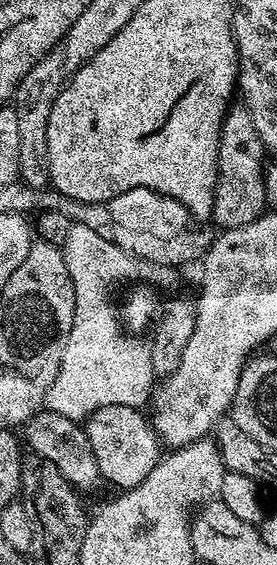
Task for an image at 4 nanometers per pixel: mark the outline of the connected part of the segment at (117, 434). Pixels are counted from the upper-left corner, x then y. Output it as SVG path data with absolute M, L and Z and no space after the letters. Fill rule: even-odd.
M112 405L99 407L83 422L87 439L95 451L102 478L106 482L118 485L116 488L121 491L134 489L136 485L143 483L143 479L151 474L163 456L162 446L157 434L153 432L150 418L146 414L144 417L143 414L141 409Z

